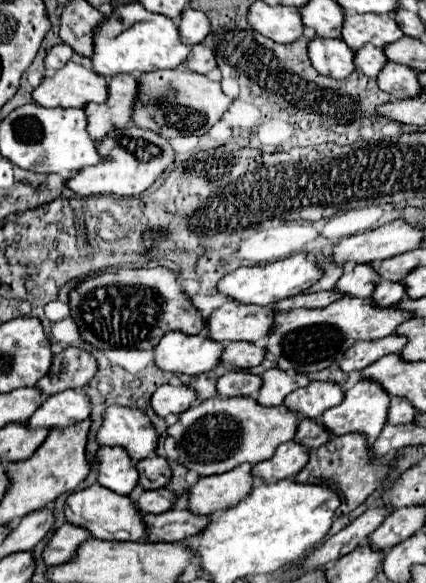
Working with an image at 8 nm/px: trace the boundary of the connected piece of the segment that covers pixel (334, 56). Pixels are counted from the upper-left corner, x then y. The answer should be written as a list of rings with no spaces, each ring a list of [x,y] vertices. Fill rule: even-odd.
[[[315,36],[309,40],[309,60],[313,68],[331,78],[345,78],[355,70],[353,66],[353,50],[347,48],[343,40],[329,40],[329,38],[319,38]]]

